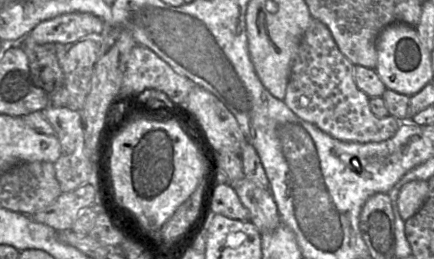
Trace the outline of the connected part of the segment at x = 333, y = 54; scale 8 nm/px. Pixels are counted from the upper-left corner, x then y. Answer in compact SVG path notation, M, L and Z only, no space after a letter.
M311 16L299 43L283 101L299 118L338 140L368 143L392 138L400 121L390 114L378 118L372 113L370 98L357 87L353 70L354 65L341 53L328 27Z

